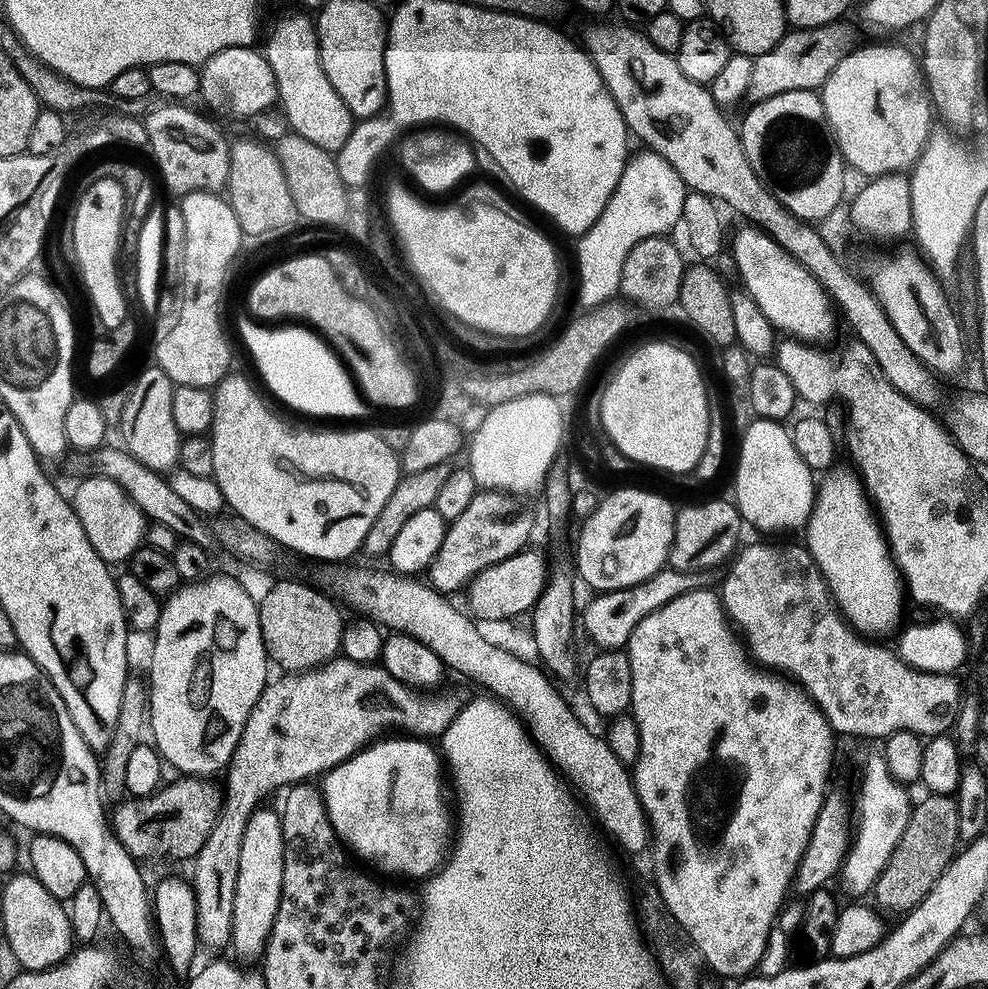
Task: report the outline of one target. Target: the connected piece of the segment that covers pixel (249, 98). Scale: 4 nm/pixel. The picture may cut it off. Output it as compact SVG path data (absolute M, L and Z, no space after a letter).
M243 44L218 50L218 54L206 58L204 63L199 65L198 71L199 99L204 99L208 103L207 111L217 117L229 116L232 120L248 120L251 116L262 115L271 104L277 103L278 82L274 78L270 62L259 47Z

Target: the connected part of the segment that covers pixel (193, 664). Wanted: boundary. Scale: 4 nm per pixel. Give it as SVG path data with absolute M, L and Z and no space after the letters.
M209 574L195 582L185 583L163 601L154 637L156 637L156 641L152 644L152 665L148 668L148 676L146 675L146 683L149 687L147 727L150 729L151 743L169 765L172 763L177 768L177 773L184 776L215 777L215 772L223 773L227 769L228 763L231 762L235 747L238 746L239 739L242 738L246 720L250 716L251 710L254 709L254 704L259 701L259 696L262 694L265 685L270 680L270 675L268 675L270 661L262 642L260 610L257 601L254 596L252 600L251 594L234 577Z

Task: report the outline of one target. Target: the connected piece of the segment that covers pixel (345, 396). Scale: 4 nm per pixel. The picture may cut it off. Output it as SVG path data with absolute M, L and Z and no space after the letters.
M252 324L244 336L244 344L264 379L264 384L284 404L289 404L296 412L305 412L308 416L341 416L352 420L355 416L364 416L370 411L355 379L350 375L345 363L335 351L311 327L276 328L280 326L261 326Z

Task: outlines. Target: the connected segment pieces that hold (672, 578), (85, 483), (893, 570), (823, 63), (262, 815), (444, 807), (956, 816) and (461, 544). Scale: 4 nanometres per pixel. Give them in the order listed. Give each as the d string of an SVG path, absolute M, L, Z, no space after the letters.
M665 566L632 588L619 588L613 592L593 595L593 600L582 608L582 632L584 628L585 634L597 644L597 649L623 649L634 634L638 622L642 622L646 614L654 614L654 610L666 606L666 602L682 594L697 591L701 587L700 579L702 576L699 572L683 572Z
M86 476L79 481L76 493L70 496L70 503L82 524L85 536L91 546L108 566L131 561L135 552L146 540L146 517L142 509L128 497L126 490L110 478Z
M852 466L838 467L833 467L815 489L815 504L806 525L806 547L824 575L841 616L865 637L884 638L880 636L901 627L906 588L860 473Z
M833 22L823 24L821 28L796 28L785 31L783 38L770 51L755 57L753 81L750 82L750 90L746 97L747 103L753 105L766 102L766 98L774 98L774 94L786 94L786 90L806 90L807 92L820 90L830 77L831 71L846 58L857 43L851 26L844 23Z
M260 806L253 811L242 834L242 851L238 853L238 886L234 890L234 918L232 919L231 947L240 956L259 957L264 951L278 902L282 898L282 866L284 839L282 822L277 809Z
M388 734L383 738L372 740L370 744L354 753L348 760L344 760L340 765L334 766L322 776L322 781L324 781L324 784L322 783L322 791L326 802L326 810L334 830L340 835L340 843L348 849L353 857L359 858L365 865L373 864L377 868L377 870L375 869L377 873L389 872L392 876L409 876L410 879L417 880L417 882L423 881L440 867L454 843L454 812L453 809L452 812L448 809L448 800L444 797L446 765L441 753L433 745L432 749L428 744L431 743L424 738L417 738L407 734Z
M925 795L913 805L906 829L902 832L898 846L880 872L872 891L872 898L888 912L907 913L920 904L922 898L933 888L934 882L944 873L955 856L960 841L962 813L957 809L953 795Z
M501 489L477 491L465 513L449 521L445 529L442 546L426 569L431 587L443 594L453 594L458 589L461 591L487 566L496 565L525 549L534 520L529 510L515 500L511 493Z

